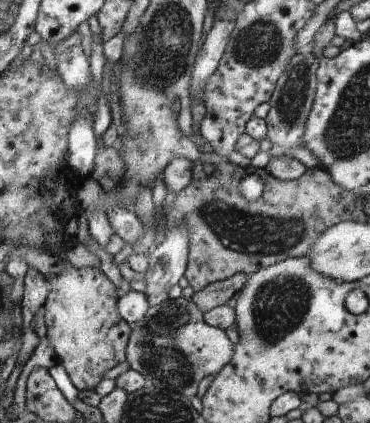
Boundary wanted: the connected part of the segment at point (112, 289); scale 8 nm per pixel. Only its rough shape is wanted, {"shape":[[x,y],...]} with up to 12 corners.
{"shape":[[98,266],[48,273],[45,333],[80,390],[133,327]]}

